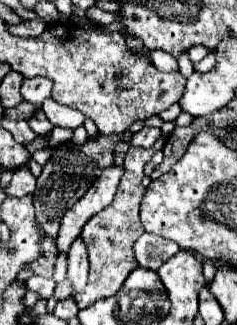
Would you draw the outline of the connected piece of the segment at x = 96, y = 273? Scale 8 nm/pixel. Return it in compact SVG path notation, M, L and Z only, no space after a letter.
M159 138L155 142L153 148L145 150L145 148L129 148L127 156L125 156L125 174L121 178L121 184L117 188L117 194L113 198L113 202L103 208L99 214L95 214L83 228L81 238L87 246L89 252L89 282L87 286L75 296L75 302L79 308L87 308L91 306L95 300L99 298L107 298L113 296L125 282L125 278L129 276L129 272L133 268L137 268L137 260L133 256L133 244L137 240L137 236L141 236L145 230L139 222L139 202L143 198L145 186L141 184L143 180L143 166L147 160L151 160L151 156L163 148L167 138Z

